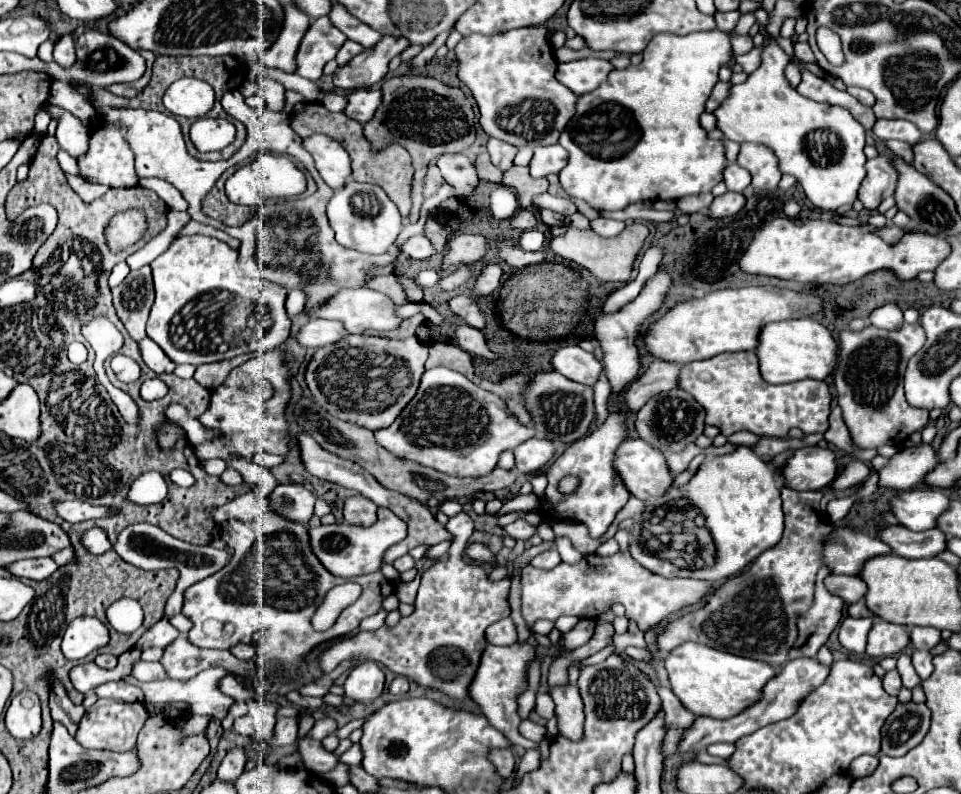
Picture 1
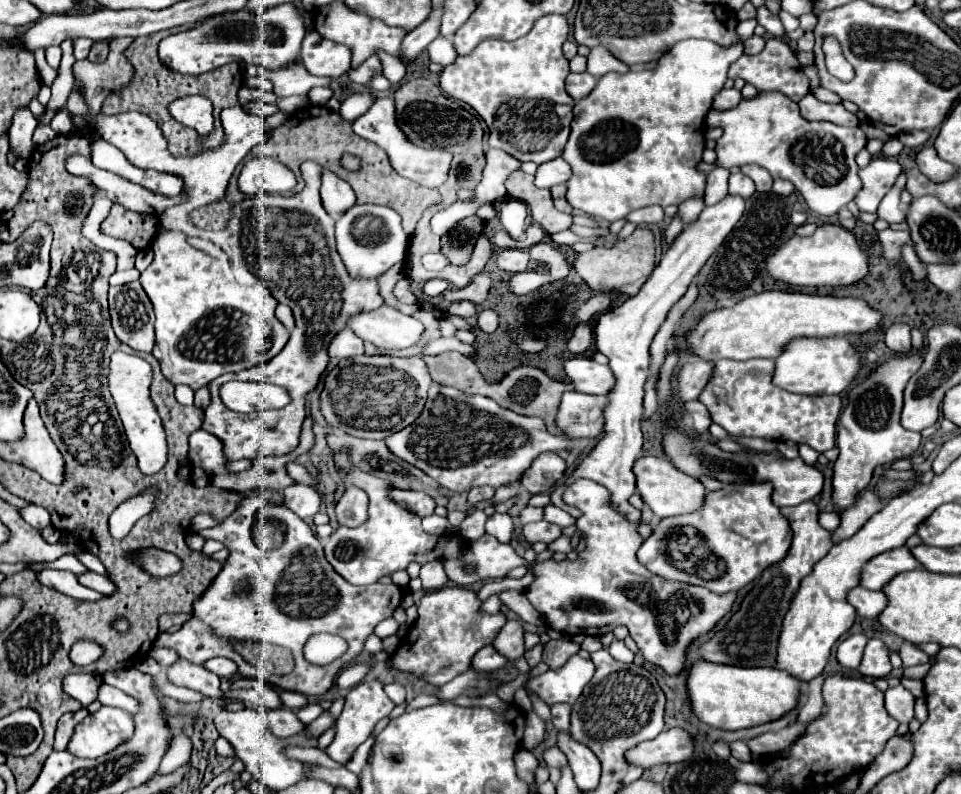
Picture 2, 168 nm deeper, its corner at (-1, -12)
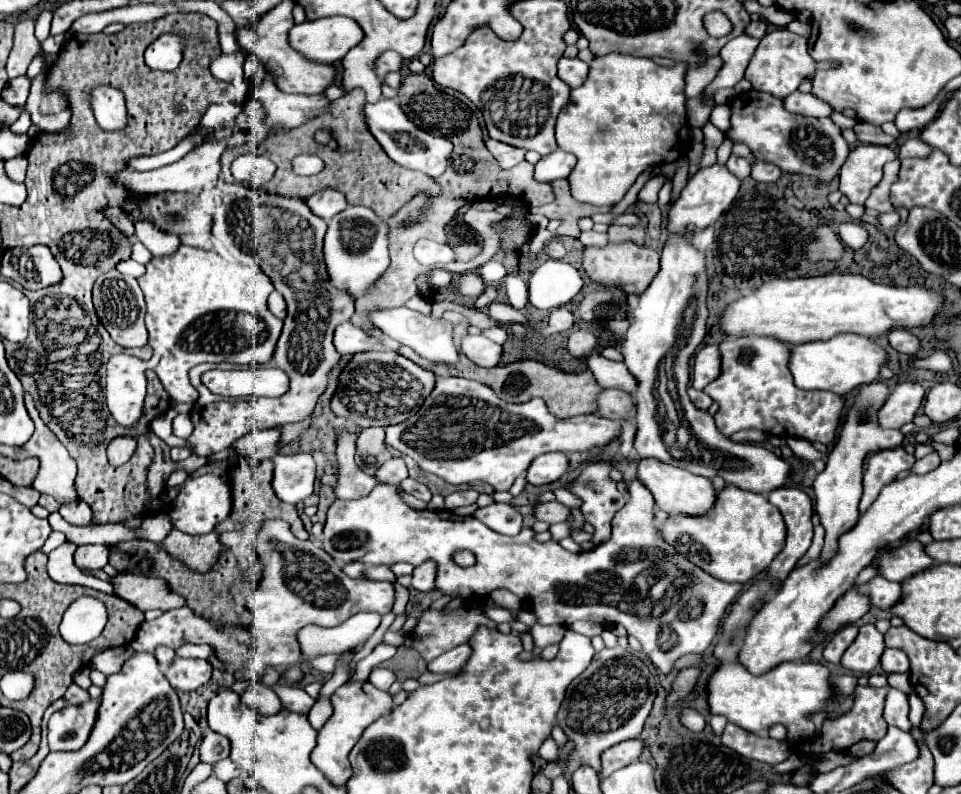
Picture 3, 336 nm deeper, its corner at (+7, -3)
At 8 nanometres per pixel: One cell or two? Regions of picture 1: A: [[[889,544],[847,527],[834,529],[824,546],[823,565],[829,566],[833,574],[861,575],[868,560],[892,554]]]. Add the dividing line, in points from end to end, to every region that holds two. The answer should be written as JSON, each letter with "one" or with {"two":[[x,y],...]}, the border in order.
{"A":"one"}

